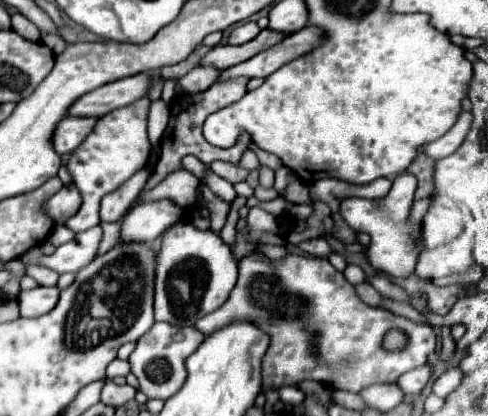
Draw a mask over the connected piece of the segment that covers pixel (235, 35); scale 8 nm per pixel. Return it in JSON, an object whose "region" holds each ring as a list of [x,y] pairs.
{"region":[[[247,21],[247,23],[241,23],[239,27],[235,27],[229,35],[229,45],[241,45],[241,43],[247,43],[251,41],[253,37],[257,37],[259,33],[259,25],[255,21]]]}

